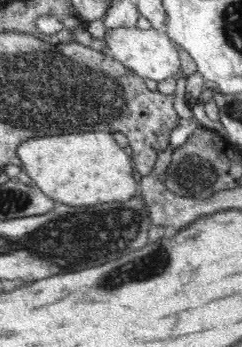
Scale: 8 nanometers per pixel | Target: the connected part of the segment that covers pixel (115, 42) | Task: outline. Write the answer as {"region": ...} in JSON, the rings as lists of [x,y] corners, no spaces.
{"region":[[[120,30],[110,34],[110,48],[112,48],[112,58],[128,66],[132,72],[142,76],[144,80],[154,80],[158,86],[168,80],[178,80],[182,74],[182,60],[180,60],[180,50],[170,42],[166,32],[156,32],[152,30]]]}

